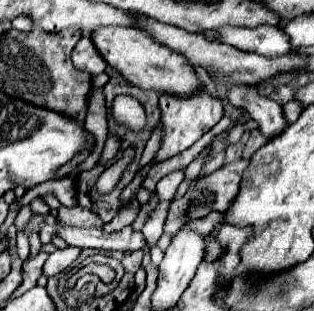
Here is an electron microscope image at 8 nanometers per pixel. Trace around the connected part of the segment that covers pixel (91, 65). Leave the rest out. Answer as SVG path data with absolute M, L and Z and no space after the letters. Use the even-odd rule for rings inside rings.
M83 36L77 46L73 48L73 54L71 54L71 60L75 64L75 68L83 70L83 72L89 72L91 76L95 74L101 74L105 68L107 68L107 62L101 60L101 56L95 52L95 46L91 44L91 40L87 36Z

